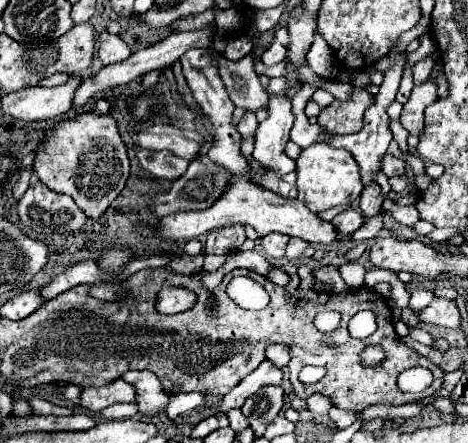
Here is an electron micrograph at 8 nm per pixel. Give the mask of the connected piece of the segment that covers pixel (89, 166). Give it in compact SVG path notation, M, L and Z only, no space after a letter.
M88 112L56 124L54 132L48 134L46 150L38 150L36 154L34 172L50 190L72 196L86 216L102 216L122 192L130 174L126 146L118 134L116 120Z

